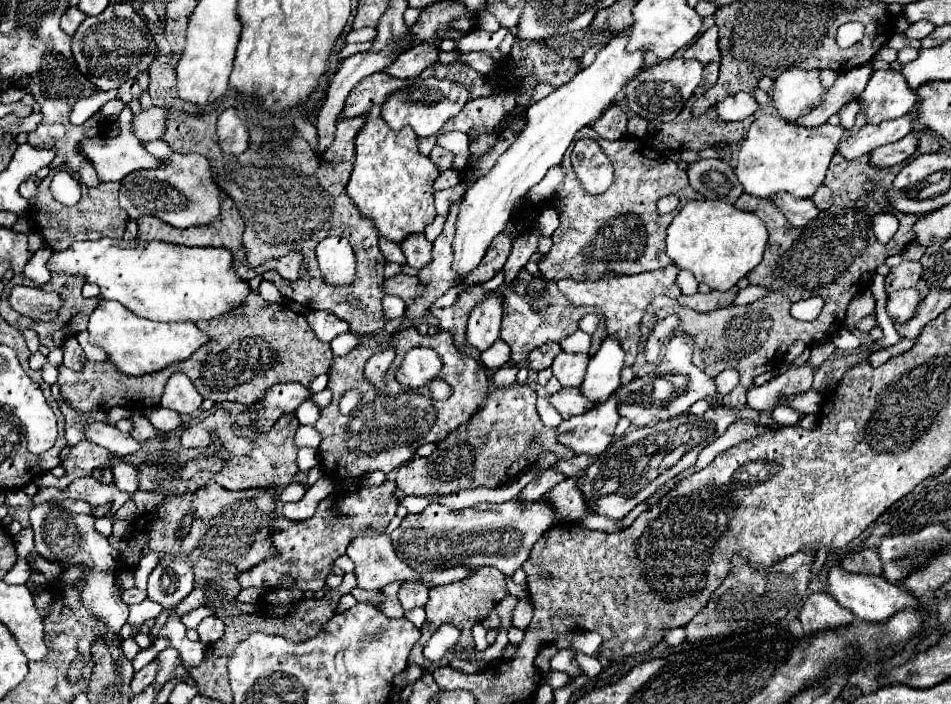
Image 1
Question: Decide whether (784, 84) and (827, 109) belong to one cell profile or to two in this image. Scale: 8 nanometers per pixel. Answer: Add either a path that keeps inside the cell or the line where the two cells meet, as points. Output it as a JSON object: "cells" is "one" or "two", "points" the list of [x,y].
{"cells":"two","points":[[795,122],[799,117],[808,115],[813,109],[819,108],[819,105],[822,105],[826,88]]}

